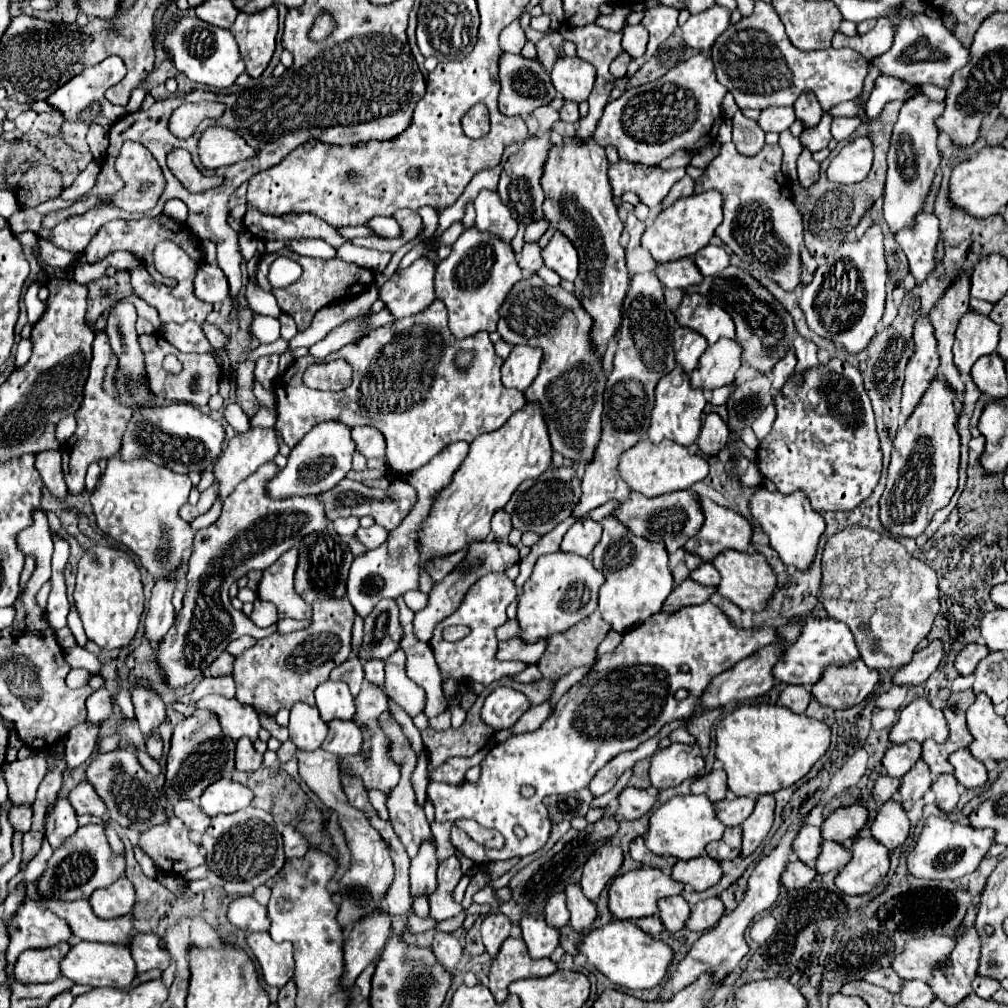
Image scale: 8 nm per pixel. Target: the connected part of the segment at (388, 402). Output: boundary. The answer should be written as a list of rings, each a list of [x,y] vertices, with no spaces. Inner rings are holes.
[[[437,299],[427,307],[427,311],[421,311],[405,319],[397,319],[391,325],[371,331],[361,341],[341,347],[341,351],[335,351],[333,355],[329,355],[327,361],[333,361],[333,359],[345,359],[353,367],[353,383],[345,391],[325,393],[303,385],[301,381],[303,371],[316,362],[316,359],[309,354],[297,359],[285,373],[281,373],[275,379],[275,397],[277,397],[275,429],[281,433],[283,441],[289,447],[295,447],[301,441],[301,437],[321,421],[341,421],[349,427],[373,425],[385,435],[389,467],[395,469],[399,475],[409,475],[411,471],[429,463],[447,445],[455,441],[471,443],[477,435],[499,429],[515,411],[519,411],[525,405],[523,393],[519,393],[517,389],[507,389],[501,383],[503,359],[495,353],[489,333],[481,331],[463,341],[455,339],[447,327],[445,305]],[[465,351],[473,353],[475,359],[471,361],[467,371],[459,371],[455,359],[459,353],[465,353]]]

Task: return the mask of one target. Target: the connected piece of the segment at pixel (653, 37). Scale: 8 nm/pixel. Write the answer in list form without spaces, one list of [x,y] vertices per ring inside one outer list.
[[[653,7],[653,9],[645,9],[645,19],[643,19],[643,27],[649,31],[649,45],[647,51],[643,55],[643,61],[647,61],[657,49],[659,45],[673,35],[673,31],[677,29],[677,9],[671,7]]]

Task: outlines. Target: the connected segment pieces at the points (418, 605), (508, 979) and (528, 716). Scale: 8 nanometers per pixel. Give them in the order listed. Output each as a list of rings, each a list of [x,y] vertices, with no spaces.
[[[408,591],[403,595],[406,605],[414,612],[422,610],[428,602],[428,594],[420,591]]]
[[[505,939],[499,955],[495,957],[489,971],[489,991],[497,1003],[503,1003],[509,995],[507,987],[525,977],[547,977],[557,971],[557,965],[551,959],[531,959],[523,939]]]
[[[549,700],[536,707],[531,707],[512,728],[498,731],[500,732],[500,739],[507,740],[510,735],[534,731],[541,726],[550,714],[551,706]]]

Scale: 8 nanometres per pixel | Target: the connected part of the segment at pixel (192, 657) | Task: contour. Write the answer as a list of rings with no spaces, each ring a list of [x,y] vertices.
[[[263,463],[223,501],[223,513],[217,523],[195,533],[183,609],[157,647],[157,659],[171,687],[183,687],[195,677],[201,677],[231,639],[243,635],[263,639],[277,631],[277,625],[261,629],[243,611],[235,611],[229,603],[229,587],[241,577],[247,577],[249,571],[265,571],[305,535],[325,531],[329,525],[325,507],[321,507],[321,495],[269,499],[265,483],[269,483],[277,471],[279,467],[275,463]]]

